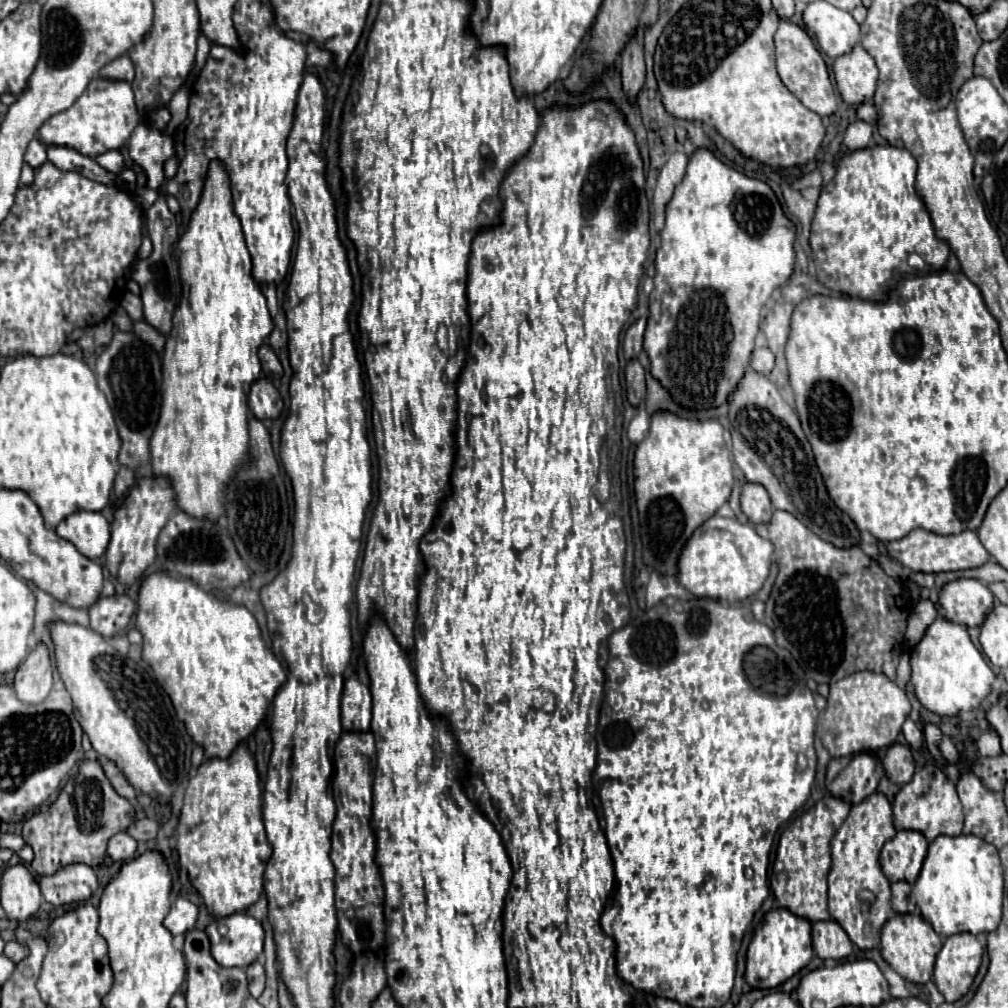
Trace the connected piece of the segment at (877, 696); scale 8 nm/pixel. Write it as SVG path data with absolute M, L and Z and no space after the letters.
M858 671L830 685L828 705L818 715L818 737L832 757L854 755L862 751L878 751L896 743L904 719L910 715L906 691L882 673Z

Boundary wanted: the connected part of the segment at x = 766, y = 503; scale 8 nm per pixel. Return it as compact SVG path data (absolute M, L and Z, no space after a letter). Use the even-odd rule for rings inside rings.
M744 483L740 503L742 503L742 511L748 515L752 525L770 521L774 513L768 491L760 483Z

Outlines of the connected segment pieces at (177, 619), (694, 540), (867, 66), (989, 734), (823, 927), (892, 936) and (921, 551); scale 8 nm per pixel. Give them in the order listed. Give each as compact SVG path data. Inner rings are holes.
M166 571L150 573L150 575L140 583L140 591L138 591L138 601L136 601L136 605L138 605L138 609L136 609L136 629L142 633L142 659L152 667L156 681L158 681L160 687L164 687L164 691L170 695L178 719L184 721L184 725L186 725L188 733L192 735L192 739L204 747L206 757L220 757L220 759L226 759L226 757L234 751L234 747L236 747L238 743L246 741L248 735L256 731L256 727L260 725L260 721L268 715L268 707L270 707L270 703L272 703L272 699L274 699L274 695L276 695L276 691L278 691L278 687L286 683L286 673L284 673L280 661L274 657L274 653L272 653L270 649L266 649L254 615L252 615L244 605L236 605L236 603L230 603L230 601L220 601L220 599L216 599L212 593L208 593L208 591L200 589L198 585L194 585L192 581L184 581L184 579L172 577L172 575L168 575Z
M714 515L688 539L678 563L678 581L698 597L724 599L728 603L744 601L762 589L770 573L772 553L774 545L760 537L750 523Z
M856 45L850 53L834 59L834 77L840 95L848 105L872 103L878 69L862 45Z
M984 729L980 739L978 739L978 755L982 757L988 757L988 755L1000 755L1002 749L1000 749L1000 739L998 739L998 733L994 729Z
M818 921L812 925L814 951L820 959L840 961L852 953L852 941L836 921Z
M912 913L894 915L882 925L882 957L906 981L912 981L918 985L930 981L932 969L934 969L934 959L936 959L940 947L942 947L940 937L930 927L930 923L924 921L920 915L912 915Z
M914 529L904 539L888 543L888 553L892 559L900 561L904 567L914 569L914 571L922 571L922 573L974 569L974 567L984 565L990 559L990 553L980 543L976 531L962 531L958 535L936 535L926 529Z

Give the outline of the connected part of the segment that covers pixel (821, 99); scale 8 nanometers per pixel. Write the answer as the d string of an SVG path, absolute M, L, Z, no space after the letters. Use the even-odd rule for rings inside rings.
M786 19L780 21L780 27L776 31L776 67L782 83L814 113L820 117L832 115L836 111L836 97L834 97L834 87L828 77L826 63L818 49L814 47L810 35L800 27L794 25Z

